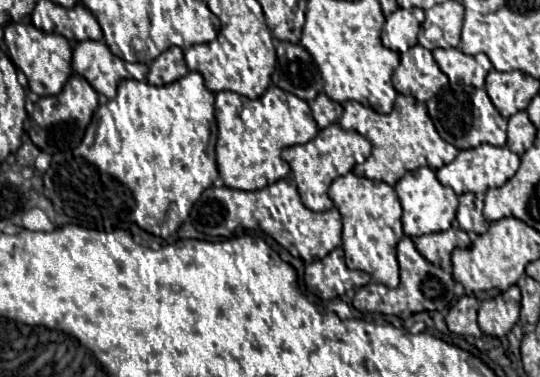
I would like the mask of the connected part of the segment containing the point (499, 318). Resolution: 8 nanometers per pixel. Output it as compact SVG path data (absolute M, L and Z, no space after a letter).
M518 285L508 287L494 299L488 299L478 309L478 325L484 333L502 337L518 321L520 311L520 289Z

